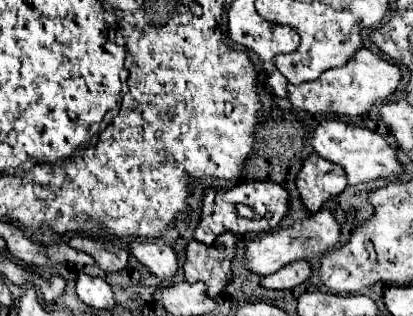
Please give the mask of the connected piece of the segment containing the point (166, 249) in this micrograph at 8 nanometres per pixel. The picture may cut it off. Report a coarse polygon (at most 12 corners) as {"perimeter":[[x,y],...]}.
{"perimeter":[[133,240],[133,254],[149,272],[171,282],[177,256],[163,242]]}

